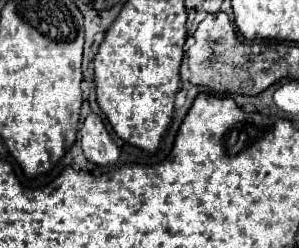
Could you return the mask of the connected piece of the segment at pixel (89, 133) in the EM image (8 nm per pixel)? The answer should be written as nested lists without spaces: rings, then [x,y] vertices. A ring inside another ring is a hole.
[[[91,113],[83,121],[83,127],[79,131],[81,135],[81,145],[87,161],[95,165],[115,165],[119,159],[119,149],[113,143],[109,131],[105,129],[103,121]]]

